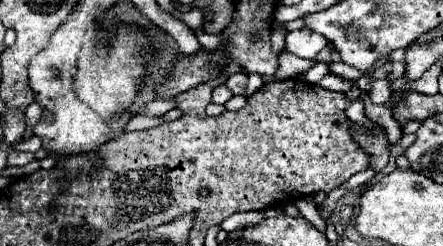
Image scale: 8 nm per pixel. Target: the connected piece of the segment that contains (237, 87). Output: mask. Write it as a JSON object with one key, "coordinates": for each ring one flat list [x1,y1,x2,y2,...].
{"coordinates":[[236,73,236,75,228,77,226,87,232,91,232,95,242,95,244,89,246,89,246,81,248,81,246,73]]}

